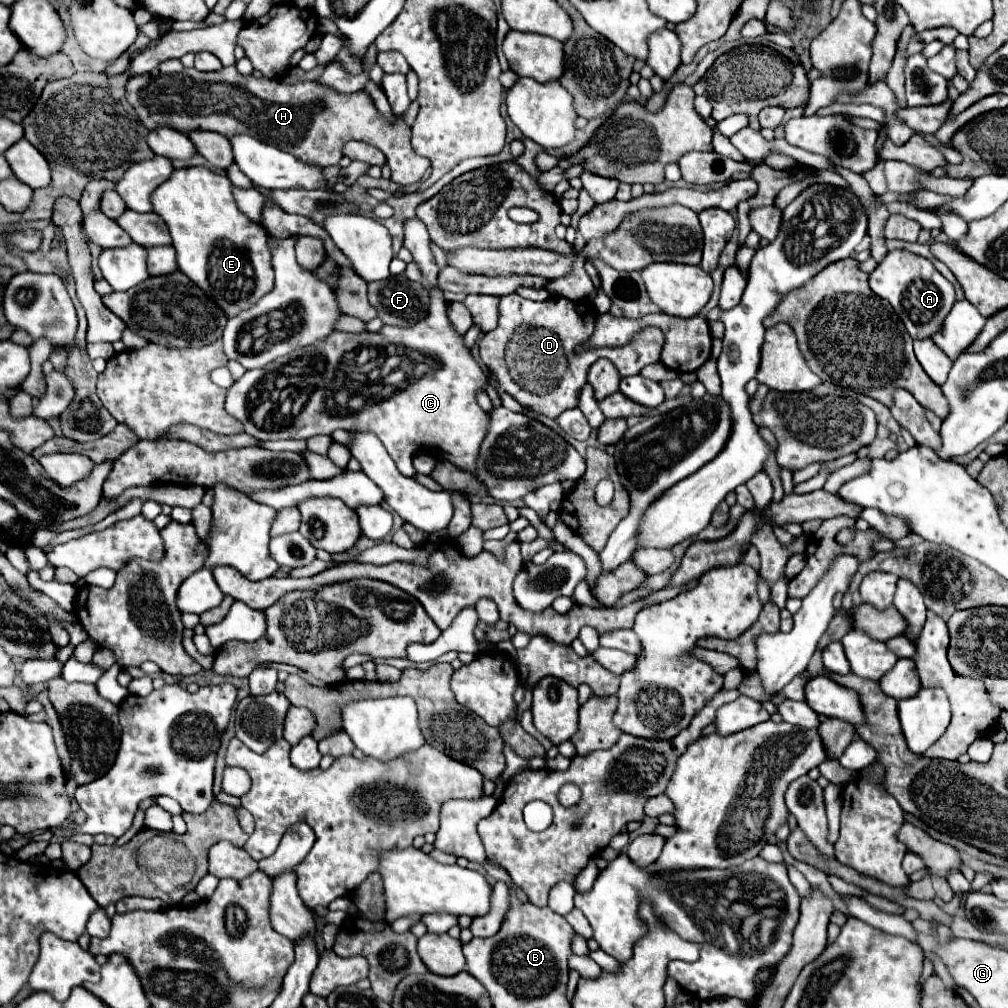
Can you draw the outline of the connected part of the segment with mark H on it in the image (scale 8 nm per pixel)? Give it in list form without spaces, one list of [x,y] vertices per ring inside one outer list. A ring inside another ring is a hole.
[[[170,59],[162,61],[150,73],[130,77],[126,83],[126,99],[150,131],[172,127],[184,133],[196,129],[216,131],[226,137],[244,133],[320,167],[338,165],[344,143],[352,139],[366,141],[386,155],[392,181],[400,185],[420,181],[430,167],[430,161],[412,149],[410,127],[404,117],[396,115],[394,121],[384,117],[364,89],[356,93],[336,93],[336,89],[318,81],[296,81],[290,85],[282,79],[244,77],[236,67],[202,73],[194,67],[184,67],[180,59]]]

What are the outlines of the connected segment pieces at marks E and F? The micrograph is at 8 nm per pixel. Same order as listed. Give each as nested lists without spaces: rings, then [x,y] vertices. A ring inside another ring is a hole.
[[[206,167],[176,169],[170,181],[164,181],[152,193],[152,207],[170,229],[178,269],[212,297],[228,317],[250,309],[260,297],[272,291],[274,269],[268,245],[270,237],[262,225],[248,221],[248,217],[240,213],[232,197],[232,183],[226,175]]]
[[[406,275],[368,283],[368,299],[386,325],[412,327],[428,315],[428,291]]]

